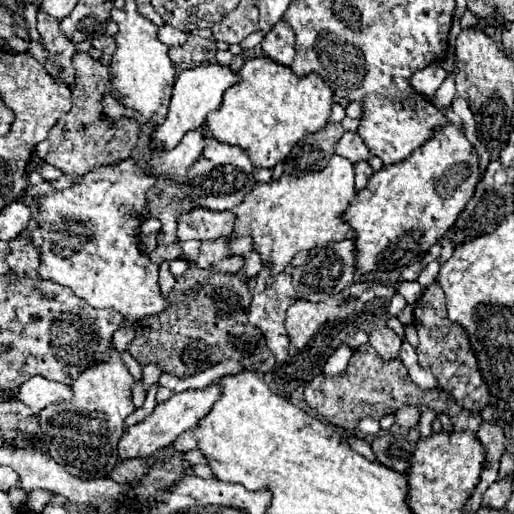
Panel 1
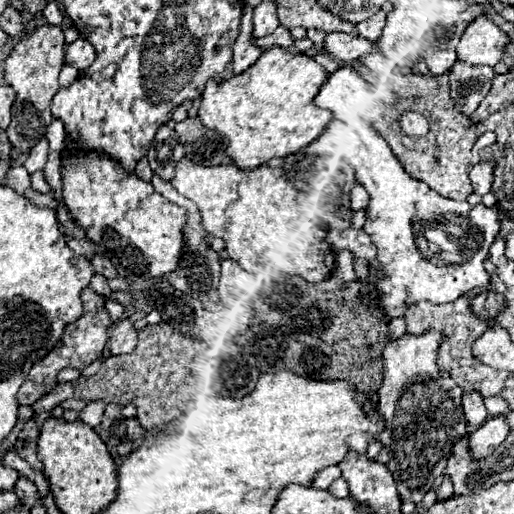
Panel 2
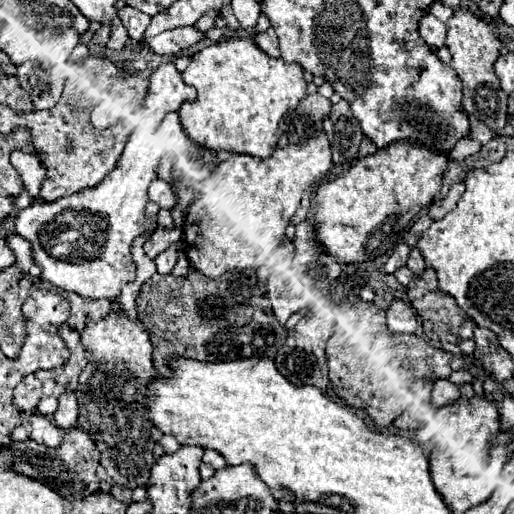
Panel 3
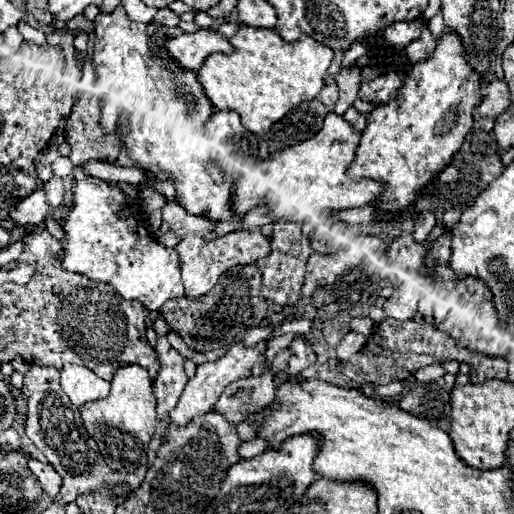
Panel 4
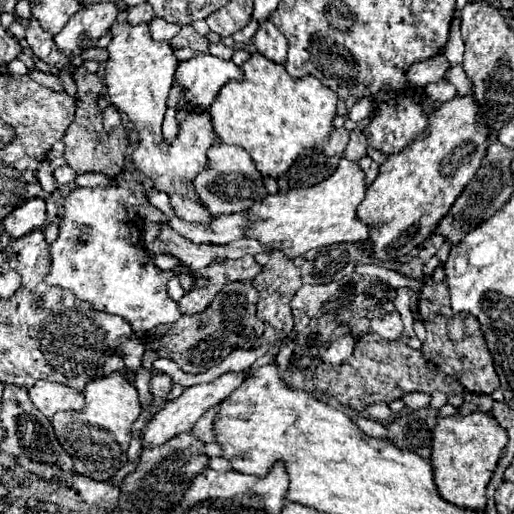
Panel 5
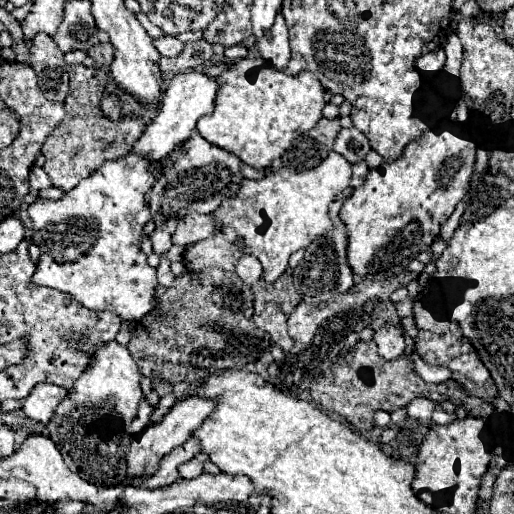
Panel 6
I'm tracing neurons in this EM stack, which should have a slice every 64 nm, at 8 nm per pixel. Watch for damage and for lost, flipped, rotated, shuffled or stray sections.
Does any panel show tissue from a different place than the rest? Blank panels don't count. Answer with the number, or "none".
none

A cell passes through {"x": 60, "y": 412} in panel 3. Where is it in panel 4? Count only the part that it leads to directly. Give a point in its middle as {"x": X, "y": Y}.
{"x": 81, "y": 385}

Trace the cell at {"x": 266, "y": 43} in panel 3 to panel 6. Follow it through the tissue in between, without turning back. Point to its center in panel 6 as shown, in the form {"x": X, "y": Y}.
{"x": 274, "y": 47}

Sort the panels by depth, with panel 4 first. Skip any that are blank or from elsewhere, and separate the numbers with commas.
4, 5, 1, 6, 2, 3

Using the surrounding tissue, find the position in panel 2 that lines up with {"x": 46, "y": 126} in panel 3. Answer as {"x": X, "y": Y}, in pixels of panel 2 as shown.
{"x": 470, "y": 131}

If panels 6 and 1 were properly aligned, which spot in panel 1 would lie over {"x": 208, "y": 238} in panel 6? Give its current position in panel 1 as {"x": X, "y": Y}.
{"x": 210, "y": 238}

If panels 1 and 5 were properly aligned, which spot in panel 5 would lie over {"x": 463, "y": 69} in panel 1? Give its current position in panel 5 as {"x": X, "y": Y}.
{"x": 468, "y": 54}

